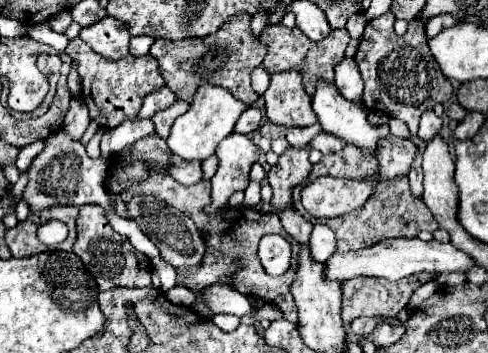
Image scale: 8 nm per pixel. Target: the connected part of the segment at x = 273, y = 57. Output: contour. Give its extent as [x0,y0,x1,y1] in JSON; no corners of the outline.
[260,23,350,95]

